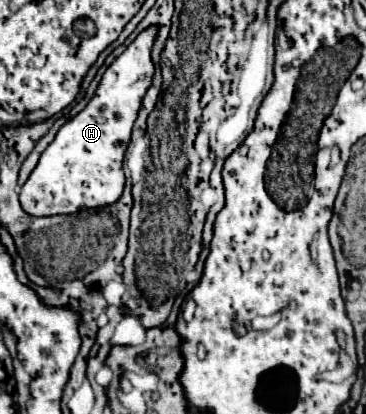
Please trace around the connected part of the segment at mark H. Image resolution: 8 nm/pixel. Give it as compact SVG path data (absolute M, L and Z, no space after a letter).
M149 27L107 67L103 73L101 83L97 85L97 91L93 99L87 103L87 107L77 113L69 123L65 123L51 145L43 151L39 165L29 175L27 183L21 187L21 207L33 215L33 217L45 217L45 215L59 215L59 213L77 213L81 209L95 209L115 203L125 187L125 175L123 175L123 155L127 149L127 143L131 139L131 127L137 119L137 113L141 109L141 101L145 91L151 85L153 77L153 61L149 57L153 39L157 35L157 27Z

